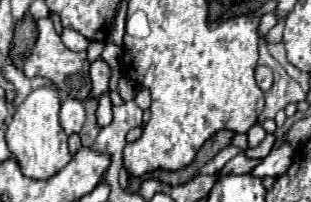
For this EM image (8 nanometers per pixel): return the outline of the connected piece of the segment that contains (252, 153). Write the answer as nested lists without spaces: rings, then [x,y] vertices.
[[[266,135],[266,139],[258,147],[252,147],[252,149],[248,147],[246,149],[246,157],[248,159],[264,159],[270,153],[272,145],[274,145],[274,135]]]

